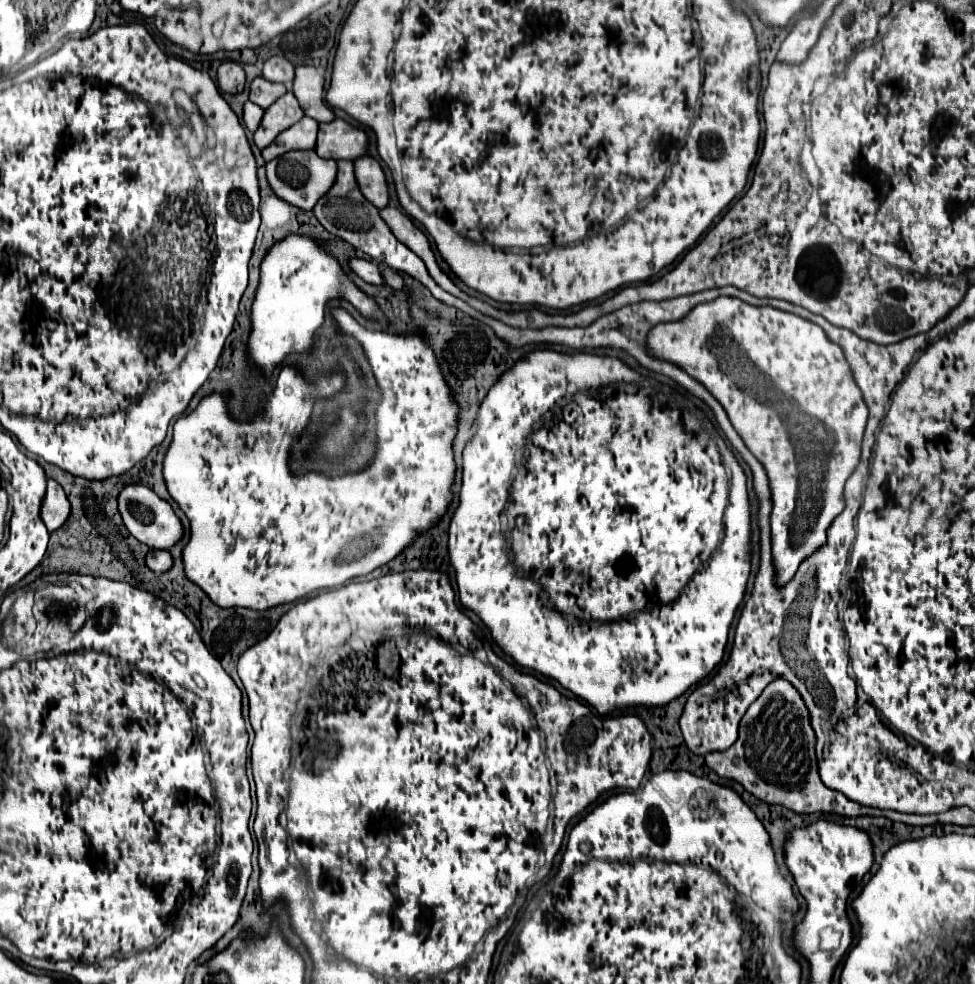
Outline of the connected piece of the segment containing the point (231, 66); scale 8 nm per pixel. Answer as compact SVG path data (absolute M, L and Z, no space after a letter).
M222 62L220 68L218 68L218 74L216 74L216 82L218 82L218 88L222 92L230 92L230 94L236 94L236 92L242 92L244 84L246 84L246 76L244 76L244 70L238 62Z

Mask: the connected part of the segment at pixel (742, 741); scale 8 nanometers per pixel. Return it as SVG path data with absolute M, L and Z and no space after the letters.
M774 680L766 686L760 698L748 708L740 722L738 740L724 752L706 754L706 764L720 778L736 780L746 792L754 794L758 800L768 804L782 804L798 814L842 814L842 816L886 816L894 822L920 824L916 814L900 814L894 810L880 810L870 806L860 806L848 800L842 792L830 790L822 784L818 776L816 756L814 756L814 730L808 722L808 710L800 694L786 680Z

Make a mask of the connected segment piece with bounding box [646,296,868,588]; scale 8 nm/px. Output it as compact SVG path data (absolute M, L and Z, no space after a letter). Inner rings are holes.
M720 296L714 302L694 306L676 322L652 326L646 334L646 352L656 360L682 368L690 378L706 386L726 410L752 456L762 460L772 486L770 536L774 580L778 588L784 588L796 574L796 568L824 546L828 524L844 510L844 484L860 462L868 406L860 396L860 388L856 388L856 380L852 380L852 368L844 360L844 350L832 344L824 330L810 320L772 306L748 306L738 298Z

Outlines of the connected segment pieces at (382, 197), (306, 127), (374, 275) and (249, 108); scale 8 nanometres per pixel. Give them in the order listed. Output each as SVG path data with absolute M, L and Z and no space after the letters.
M370 156L356 158L354 176L358 180L360 192L364 194L366 200L370 200L370 204L374 204L376 208L384 208L388 204L386 178L384 178L382 166L374 158L370 158Z
M304 116L302 120L292 124L288 130L280 132L280 136L276 136L276 140L268 148L262 148L262 156L264 160L272 160L288 150L314 148L316 134L318 134L318 122Z
M350 258L350 260L348 260L348 266L350 266L350 270L352 270L356 276L360 276L364 282L368 282L368 284L382 284L380 268L378 268L374 262L360 260L360 258Z
M246 102L244 104L244 124L246 124L246 128L250 130L250 132L256 132L256 128L258 128L258 124L260 124L260 120L262 120L262 114L264 114L264 110L260 108L260 106L256 106L254 102Z

